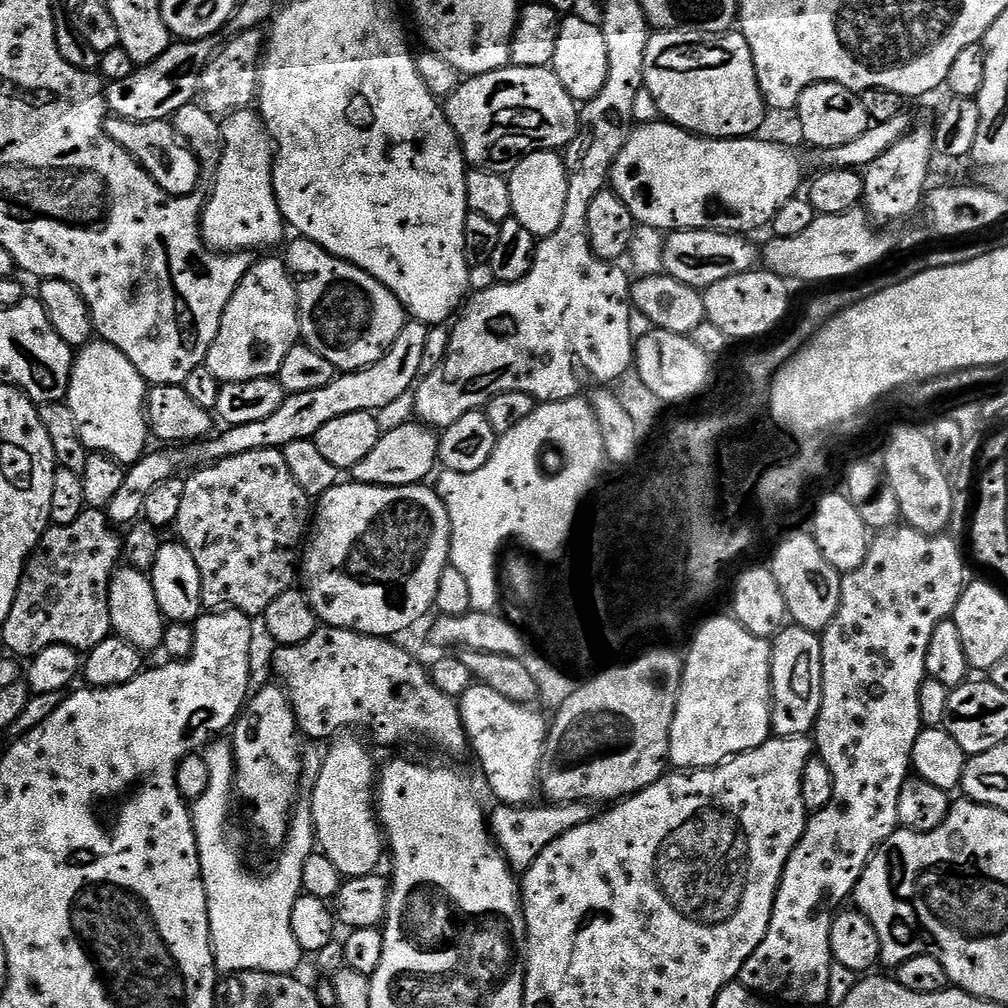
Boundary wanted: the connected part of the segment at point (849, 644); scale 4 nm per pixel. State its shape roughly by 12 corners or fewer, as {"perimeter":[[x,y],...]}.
{"perimeter":[[907,526],[841,579],[808,817],[738,977],[824,1004],[830,930],[898,831],[964,556]]}

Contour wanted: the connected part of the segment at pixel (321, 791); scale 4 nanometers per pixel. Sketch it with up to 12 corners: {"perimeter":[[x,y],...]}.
{"perimeter":[[331,741],[312,788],[319,851],[341,877],[386,856],[378,764]]}

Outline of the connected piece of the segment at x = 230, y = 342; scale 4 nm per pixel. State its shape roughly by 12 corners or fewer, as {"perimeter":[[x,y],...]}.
{"perimeter":[[260,260],[222,314],[221,384],[279,373],[300,340],[296,281]]}

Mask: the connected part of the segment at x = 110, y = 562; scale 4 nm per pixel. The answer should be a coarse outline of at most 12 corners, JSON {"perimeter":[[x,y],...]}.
{"perimeter":[[101,509],[49,527],[2,626],[13,657],[113,635],[122,540]]}

